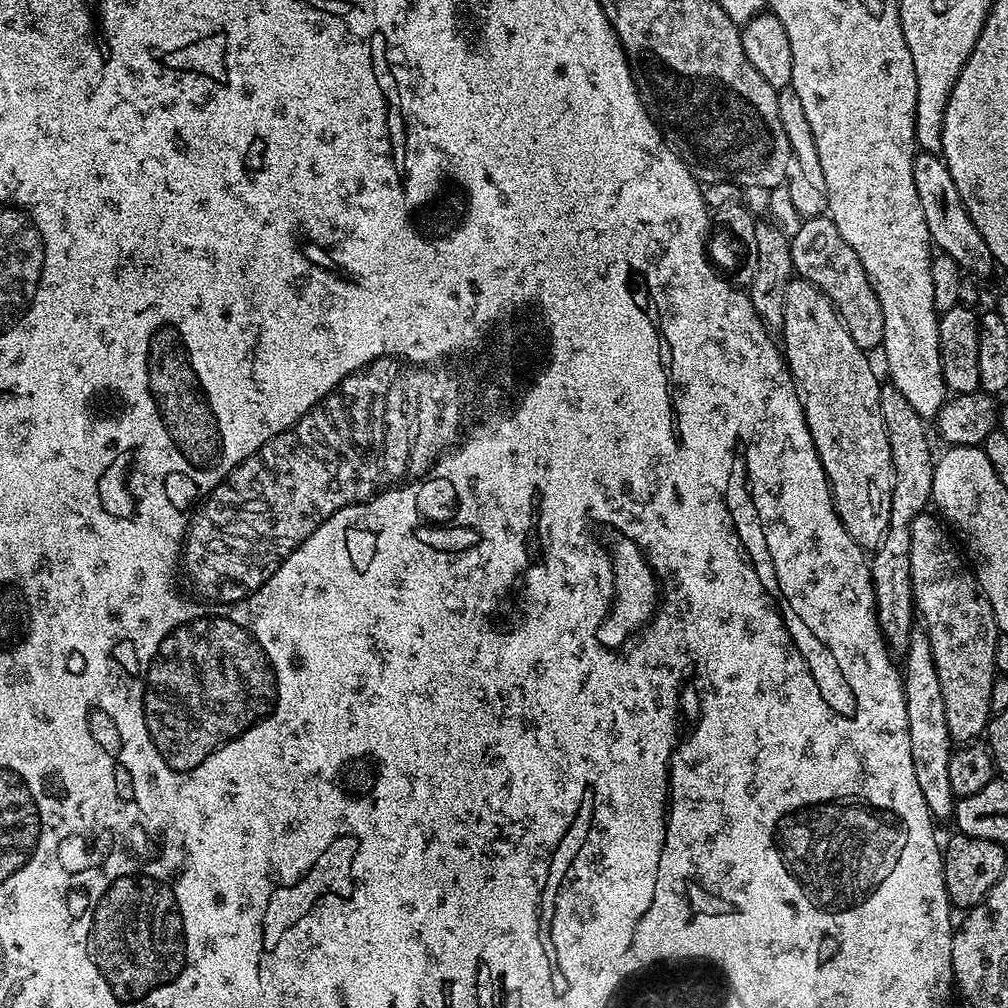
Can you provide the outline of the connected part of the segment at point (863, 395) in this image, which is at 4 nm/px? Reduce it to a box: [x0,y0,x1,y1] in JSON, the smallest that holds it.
[782,278,894,550]

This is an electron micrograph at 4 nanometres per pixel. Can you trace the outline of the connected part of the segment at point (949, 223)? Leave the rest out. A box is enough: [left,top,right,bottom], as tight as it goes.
[914,151,998,278]

